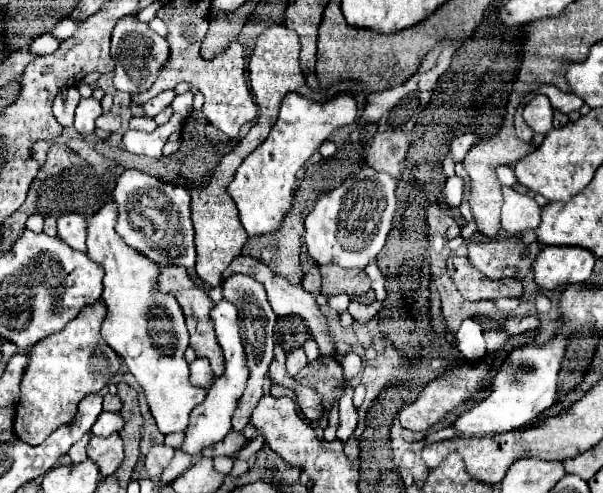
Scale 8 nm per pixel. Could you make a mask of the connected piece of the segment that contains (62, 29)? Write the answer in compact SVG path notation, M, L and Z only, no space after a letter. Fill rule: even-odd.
M64 18L64 20L60 20L60 22L56 24L56 28L52 30L52 34L58 36L58 40L66 40L66 38L70 38L76 30L78 30L78 22L72 22L70 18Z

